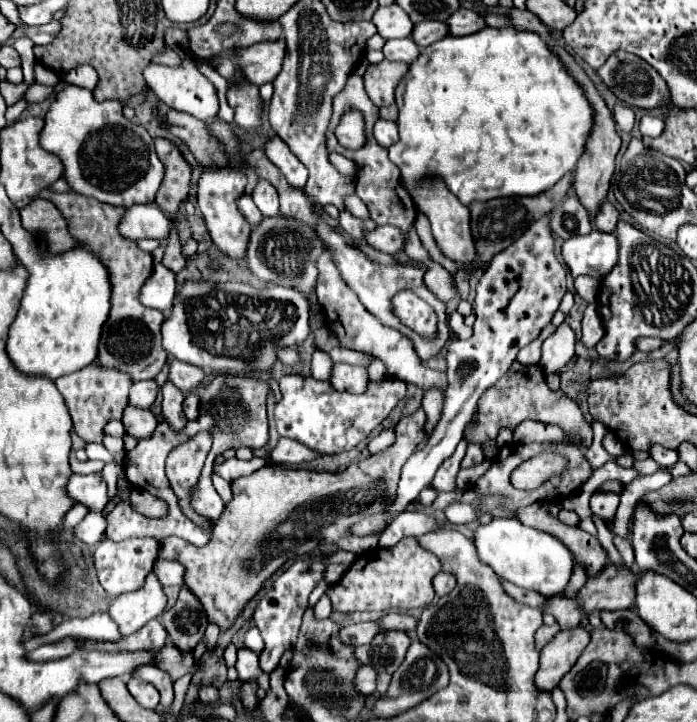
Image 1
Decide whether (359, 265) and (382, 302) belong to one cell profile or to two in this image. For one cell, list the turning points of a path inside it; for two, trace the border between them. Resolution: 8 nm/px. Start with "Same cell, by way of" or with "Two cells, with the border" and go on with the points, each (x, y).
Same cell, by way of (360, 287)

